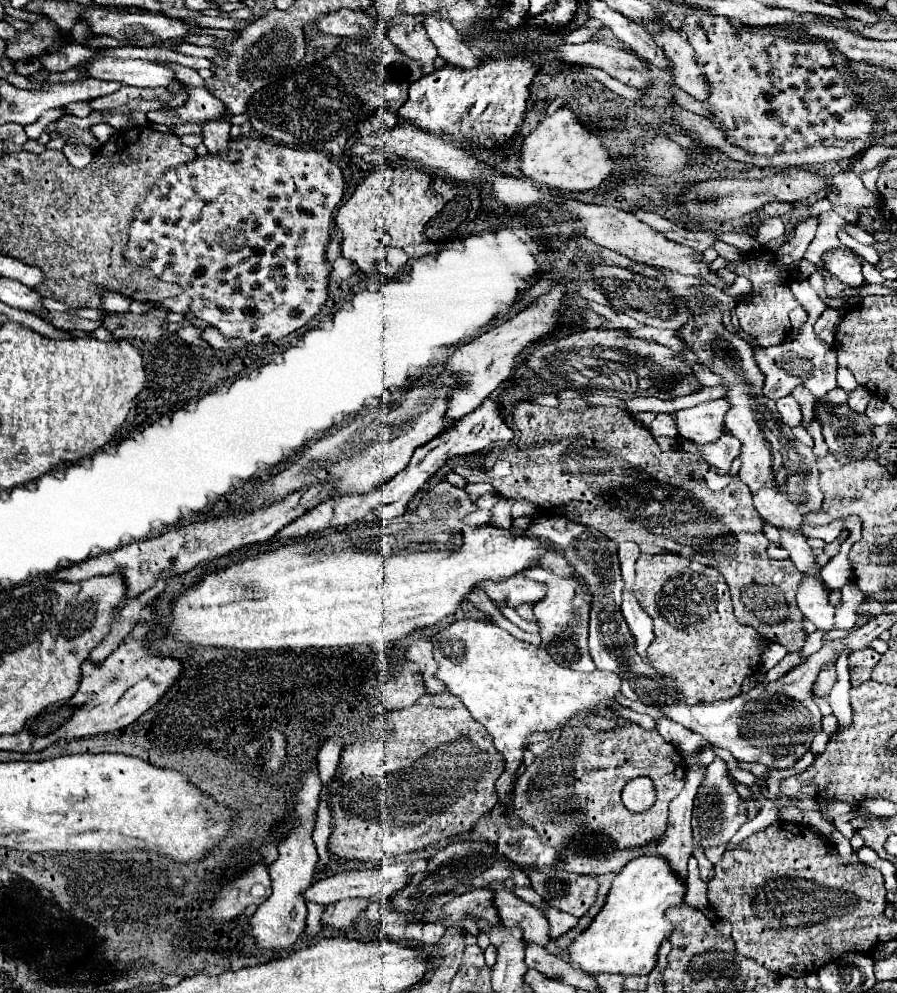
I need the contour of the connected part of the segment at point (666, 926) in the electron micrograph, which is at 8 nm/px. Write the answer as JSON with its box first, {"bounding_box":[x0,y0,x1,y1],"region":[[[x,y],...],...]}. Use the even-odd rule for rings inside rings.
{"bounding_box":[570,855,686,977],"region":[[[640,855],[640,857],[634,857],[614,877],[614,883],[612,883],[612,889],[608,893],[606,905],[602,907],[602,911],[598,913],[594,923],[580,937],[576,937],[574,943],[570,945],[570,963],[580,967],[580,969],[584,969],[584,971],[588,971],[590,975],[598,975],[598,973],[622,973],[624,977],[648,975],[654,969],[654,965],[656,965],[660,945],[674,931],[674,927],[664,917],[666,909],[676,907],[676,905],[684,905],[686,903],[684,897],[686,897],[686,885],[674,873],[674,869],[666,861],[666,857],[662,857],[662,855]]]}

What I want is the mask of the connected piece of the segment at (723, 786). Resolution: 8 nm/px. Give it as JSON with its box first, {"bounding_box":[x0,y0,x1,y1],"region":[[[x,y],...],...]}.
{"bounding_box":[692,759,748,847],"region":[[[722,759],[712,761],[706,767],[706,777],[704,777],[704,785],[700,789],[700,797],[696,797],[696,801],[694,801],[694,813],[692,813],[694,843],[702,845],[702,847],[716,847],[720,843],[730,841],[732,835],[740,829],[740,825],[744,825],[746,815],[748,815],[746,809],[740,811],[740,795],[728,773],[726,761],[722,761]]]}

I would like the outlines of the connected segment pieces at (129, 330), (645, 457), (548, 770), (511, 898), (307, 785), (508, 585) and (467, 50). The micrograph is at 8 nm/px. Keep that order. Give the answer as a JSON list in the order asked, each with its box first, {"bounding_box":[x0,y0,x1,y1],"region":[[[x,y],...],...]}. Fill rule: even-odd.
[{"bounding_box":[102,309,166,339],"region":[[[150,309],[144,315],[136,313],[112,313],[106,311],[102,325],[110,331],[114,339],[158,339],[164,335],[162,325],[166,323],[166,311],[164,309]]]},{"bounding_box":[454,399,806,651],"region":[[[584,399],[564,401],[558,407],[520,403],[514,409],[514,425],[518,433],[528,439],[532,439],[534,433],[552,433],[558,441],[504,453],[500,459],[492,459],[492,467],[454,467],[454,471],[470,483],[490,483],[506,499],[528,499],[550,515],[562,513],[570,521],[594,527],[616,543],[652,543],[658,537],[664,537],[676,543],[674,547],[680,547],[680,555],[720,569],[730,585],[734,615],[740,623],[758,629],[762,635],[770,637],[770,641],[780,641],[788,651],[798,651],[804,645],[806,635],[802,631],[802,615],[794,599],[800,573],[790,559],[776,561],[768,557],[768,539],[762,531],[764,521],[752,505],[748,485],[744,485],[738,477],[722,491],[708,489],[704,481],[708,463],[702,457],[690,455],[682,449],[662,451],[652,433],[638,425],[626,409],[590,407]]]},{"bounding_box":[514,707,684,849],"region":[[[604,707],[596,713],[618,719],[618,727],[614,731],[596,733],[586,725],[584,713],[572,717],[560,739],[526,767],[514,785],[514,809],[518,817],[540,835],[542,843],[554,849],[560,849],[562,843],[578,837],[584,829],[594,829],[620,849],[642,847],[664,835],[668,805],[684,785],[684,757],[672,743],[666,743],[658,731],[646,731]],[[658,745],[666,745],[666,749],[658,749]],[[570,757],[574,757],[574,781],[594,785],[594,797],[574,797],[574,801],[570,801]],[[636,777],[650,777],[656,785],[656,803],[646,813],[630,813],[622,803],[624,785]]]},{"bounding_box":[490,885,550,947],"region":[[[490,885],[490,889],[496,893],[496,909],[500,915],[500,921],[506,927],[520,927],[524,929],[524,943],[536,943],[546,947],[550,937],[550,923],[546,919],[546,915],[542,913],[542,909],[524,903],[522,899],[518,899],[514,893],[510,893],[510,889],[502,887],[502,885]]]},{"bounding_box":[250,763,322,951],"region":[[[310,763],[310,769],[304,773],[302,787],[294,797],[298,825],[294,831],[288,833],[288,837],[284,841],[280,841],[280,845],[278,845],[280,855],[268,867],[268,873],[272,879],[272,895],[256,909],[254,917],[250,919],[252,935],[254,935],[256,943],[264,949],[272,949],[272,951],[290,949],[292,943],[298,939],[298,935],[306,927],[306,901],[302,897],[302,891],[312,885],[312,875],[314,875],[314,867],[318,861],[318,853],[316,853],[316,847],[312,841],[312,831],[314,831],[316,809],[318,809],[318,801],[320,801],[320,797],[318,797],[320,789],[322,789],[322,783],[318,777],[318,769],[314,763]]]},{"bounding_box":[482,575,546,609],"region":[[[524,575],[512,577],[504,583],[484,583],[482,585],[484,593],[498,605],[508,605],[510,609],[516,609],[524,603],[528,605],[536,605],[538,601],[542,601],[546,597],[546,585],[526,579]]]},{"bounding_box":[424,15,480,69],"region":[[[426,15],[424,27],[428,31],[428,37],[436,45],[438,55],[448,63],[462,69],[472,69],[480,63],[480,55],[470,45],[466,45],[466,41],[462,41],[462,33],[456,31],[450,21]]]}]

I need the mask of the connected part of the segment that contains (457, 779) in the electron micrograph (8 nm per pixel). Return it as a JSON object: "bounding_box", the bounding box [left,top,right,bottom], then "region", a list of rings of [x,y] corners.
{"bounding_box":[328,693,504,863],"region":[[[428,693],[414,707],[392,711],[384,719],[374,721],[368,727],[368,731],[364,733],[362,741],[356,741],[354,745],[350,745],[342,751],[342,759],[340,759],[338,769],[336,769],[334,781],[330,783],[330,795],[328,795],[328,803],[330,803],[330,809],[332,809],[332,817],[334,817],[334,831],[330,835],[330,853],[344,857],[344,859],[360,859],[360,861],[378,863],[378,861],[384,861],[384,859],[392,859],[392,857],[400,857],[404,853],[424,849],[430,843],[444,841],[452,835],[456,835],[456,833],[470,831],[484,813],[490,813],[494,809],[494,805],[498,801],[494,783],[500,777],[502,769],[504,769],[504,761],[502,761],[502,755],[494,749],[492,737],[486,733],[486,729],[482,725],[478,725],[478,721],[472,719],[472,715],[464,707],[464,703],[458,697],[454,697],[452,693],[440,693],[440,695]]]}

